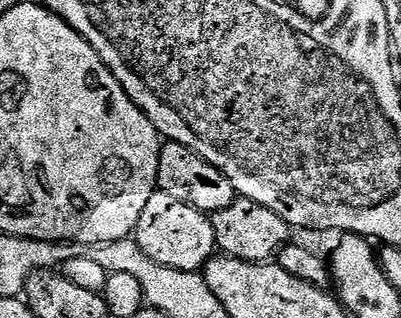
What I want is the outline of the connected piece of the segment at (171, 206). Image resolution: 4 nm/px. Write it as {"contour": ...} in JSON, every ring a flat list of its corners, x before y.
{"contour":[[154,192,151,200,147,200,147,208,143,208,143,216,139,216,135,241,141,251,155,260,155,264,194,272,204,271,217,250,212,217,202,210,191,208,191,204,183,204,183,200,175,200,175,196,160,192]]}

